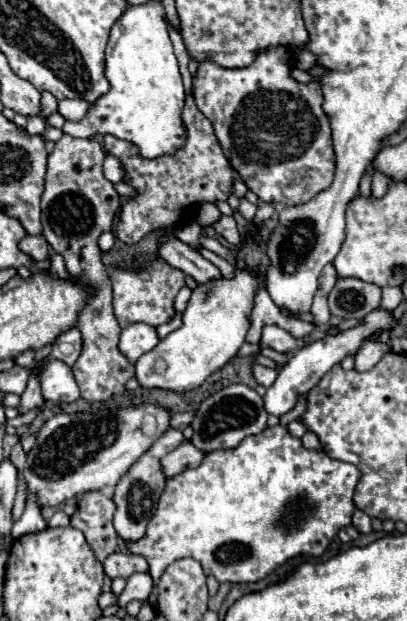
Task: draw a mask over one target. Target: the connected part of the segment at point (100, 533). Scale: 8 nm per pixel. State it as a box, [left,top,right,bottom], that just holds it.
[71,492,119,562]

